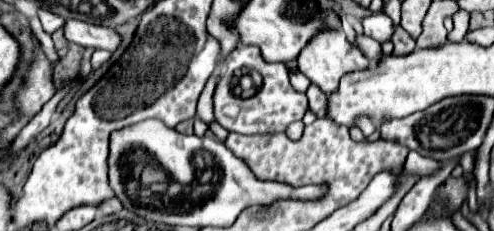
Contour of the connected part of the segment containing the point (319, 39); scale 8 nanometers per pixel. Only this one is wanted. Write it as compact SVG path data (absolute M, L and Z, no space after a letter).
M319 29L319 33L315 33L309 39L309 43L303 47L303 51L299 53L297 63L299 63L299 71L303 75L307 75L311 79L311 83L315 83L325 93L333 93L339 87L339 79L345 73L367 69L369 59L361 53L361 49L353 47L347 41L347 37L341 29Z

